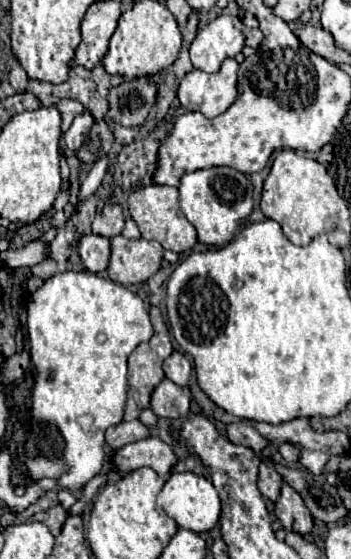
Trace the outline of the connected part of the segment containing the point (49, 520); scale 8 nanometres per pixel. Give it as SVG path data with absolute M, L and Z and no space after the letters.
M57 504L57 506L49 508L49 510L43 514L43 520L41 520L41 522L49 528L49 532L51 532L53 536L59 536L65 518L67 518L67 510L65 510L61 504Z

